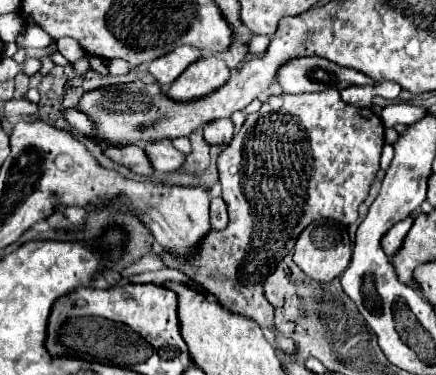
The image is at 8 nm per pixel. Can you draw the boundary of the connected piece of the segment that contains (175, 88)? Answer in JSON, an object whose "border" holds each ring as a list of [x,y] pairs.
{"border":[[[214,55],[200,57],[194,61],[194,65],[188,65],[186,71],[170,85],[168,97],[174,101],[194,101],[224,85],[228,77],[230,69],[222,59]]]}

